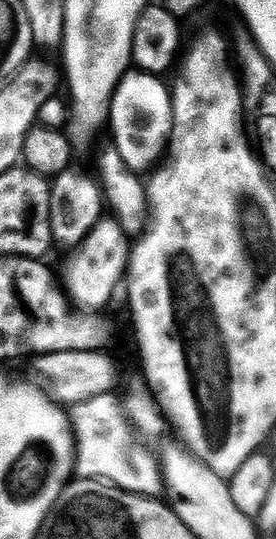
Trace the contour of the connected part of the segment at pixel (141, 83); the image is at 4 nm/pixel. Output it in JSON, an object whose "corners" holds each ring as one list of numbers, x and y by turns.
{"corners":[[138,70,128,71,117,86,111,103,109,132,115,135,113,147,120,152,125,165,134,173,143,174,154,169,164,159,171,138,171,92,158,76]]}

